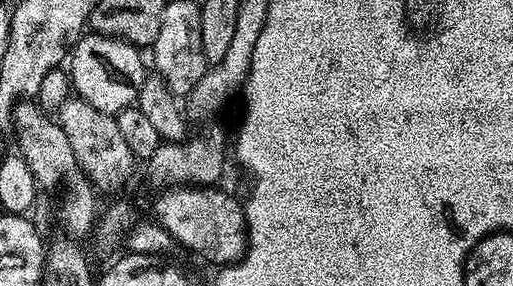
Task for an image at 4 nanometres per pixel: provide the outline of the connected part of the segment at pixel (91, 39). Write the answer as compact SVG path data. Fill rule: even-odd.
M89 31L72 46L71 56L67 61L67 72L71 89L82 97L95 111L116 114L134 104L137 93L147 76L145 65L141 62L142 50L136 45L129 45L118 37L104 37Z

